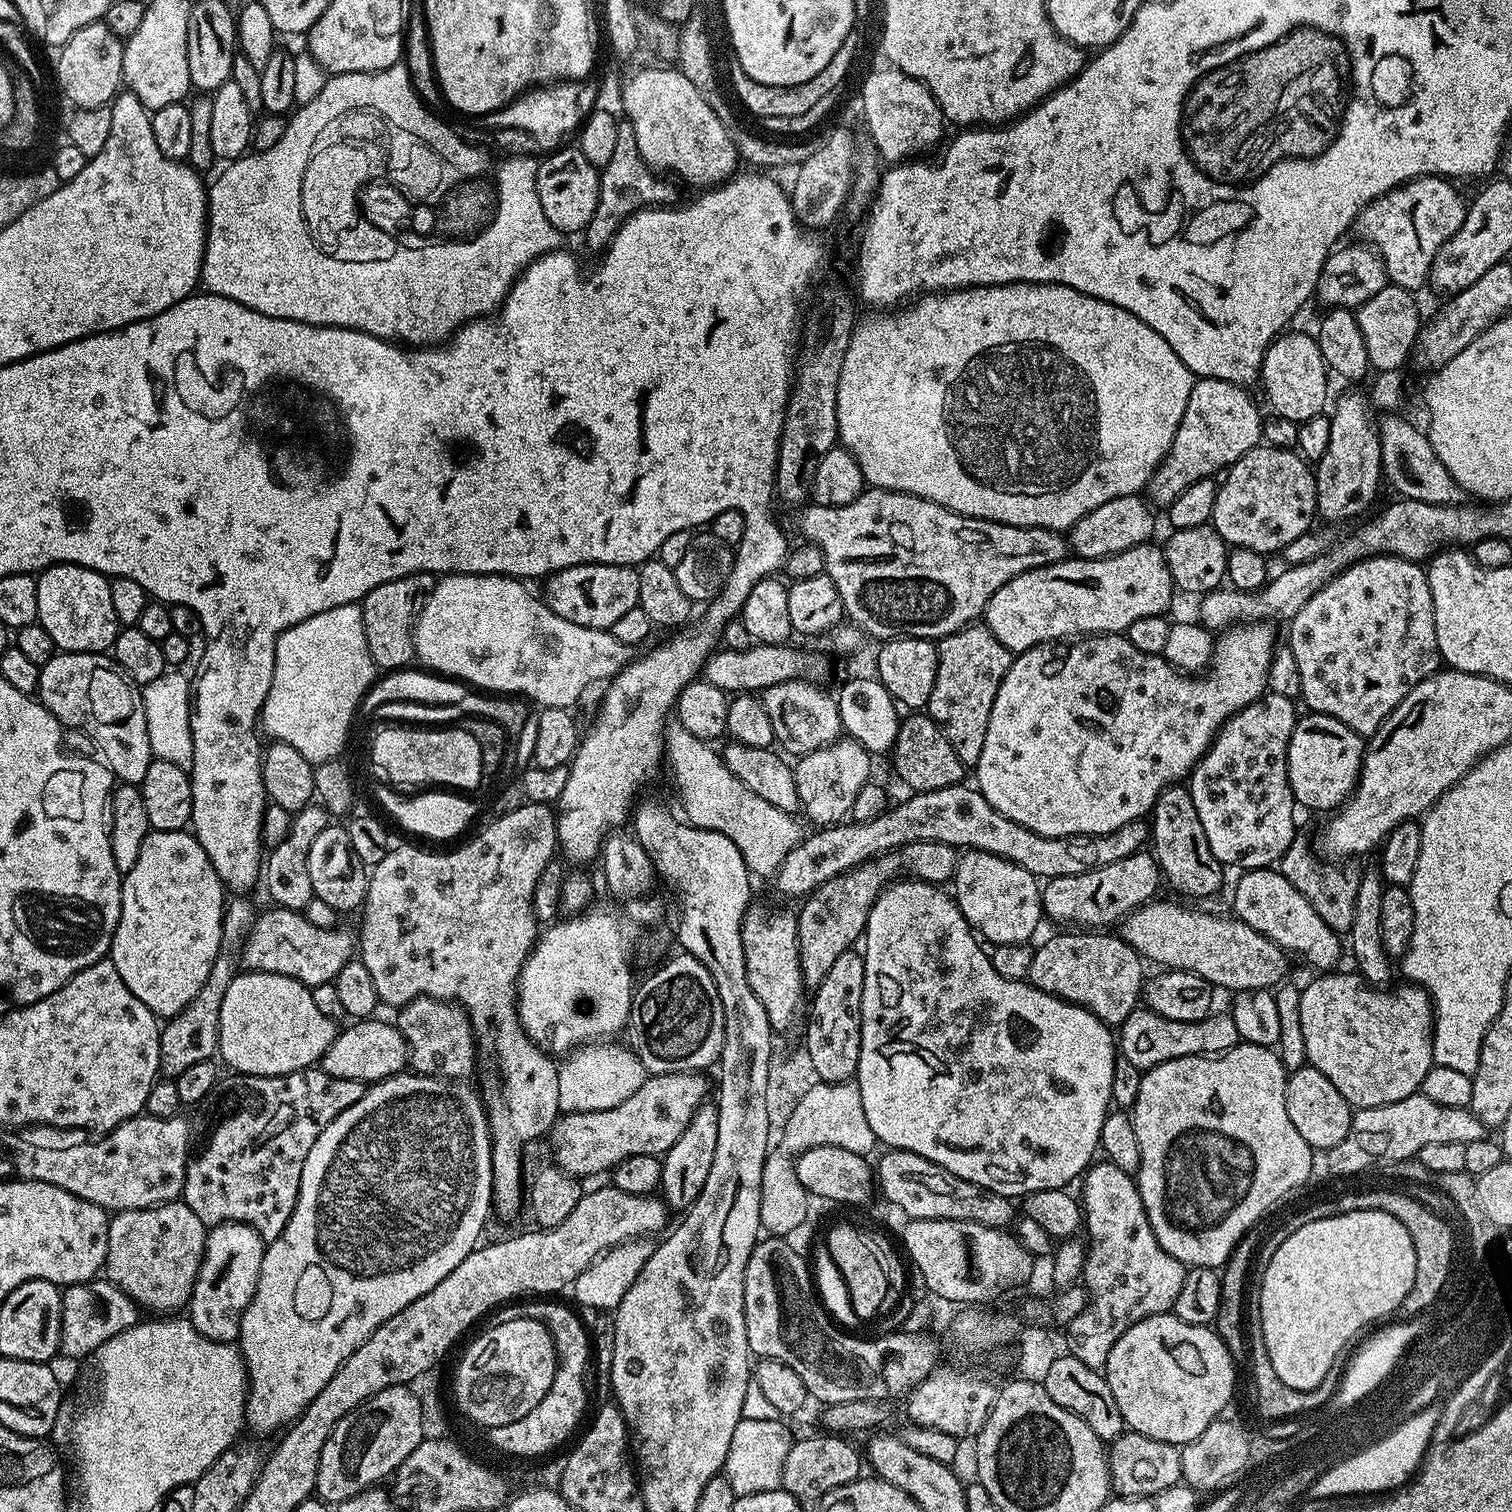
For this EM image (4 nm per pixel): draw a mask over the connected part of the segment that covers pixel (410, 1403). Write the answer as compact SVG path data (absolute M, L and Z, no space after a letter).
M399 1384L374 1394L341 1418L326 1438L324 1456L318 1462L315 1495L335 1506L384 1482L380 1480L387 1481L423 1439L422 1408L410 1387Z

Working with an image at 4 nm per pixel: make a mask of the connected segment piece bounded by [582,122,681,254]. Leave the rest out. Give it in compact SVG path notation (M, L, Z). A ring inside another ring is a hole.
M627 122L618 123L618 139L610 162L599 169L600 185L598 186L598 206L594 210L594 218L585 226L582 239L595 254L600 254L612 243L620 230L621 224L633 212L653 206L672 206L681 199L680 192L671 184L671 179L657 174L644 161L638 150L638 138L634 136L634 126ZM669 180L669 181L668 181ZM677 199L677 200L676 200Z

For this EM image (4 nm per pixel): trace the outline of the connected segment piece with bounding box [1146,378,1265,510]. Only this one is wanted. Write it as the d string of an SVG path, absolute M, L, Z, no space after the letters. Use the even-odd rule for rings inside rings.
M1200 378L1193 383L1186 414L1182 414L1182 422L1172 433L1170 450L1148 477L1146 496L1157 509L1166 510L1186 486L1215 477L1215 472L1223 473L1242 454L1261 443L1265 421L1260 420L1260 408L1248 392L1251 391L1247 387L1225 380Z

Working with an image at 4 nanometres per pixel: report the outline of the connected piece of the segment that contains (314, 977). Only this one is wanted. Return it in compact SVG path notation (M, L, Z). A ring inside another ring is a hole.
M279 906L269 909L269 912L261 911L257 915L244 939L244 949L240 952L243 967L254 972L289 976L309 986L333 983L338 970L342 970L342 966L346 966L346 962L353 959L357 951L358 940L353 929L351 932L343 926L314 926L300 912Z

